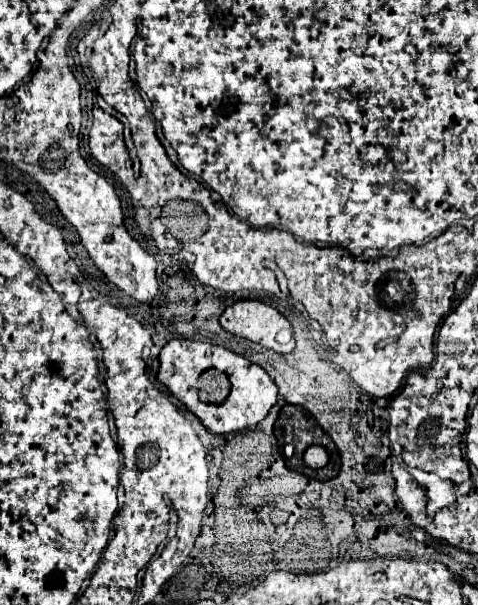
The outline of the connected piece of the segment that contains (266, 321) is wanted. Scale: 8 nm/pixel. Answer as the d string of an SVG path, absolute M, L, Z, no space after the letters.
M246 299L246 301L238 301L230 307L224 309L224 313L220 315L220 325L232 333L238 335L242 339L260 343L266 349L272 349L280 355L288 355L294 351L294 335L292 335L292 325L288 323L288 319L278 313L274 307L262 303L262 301L254 301L254 299Z

